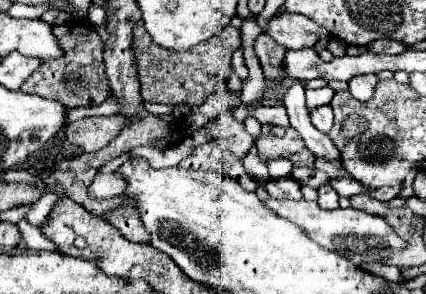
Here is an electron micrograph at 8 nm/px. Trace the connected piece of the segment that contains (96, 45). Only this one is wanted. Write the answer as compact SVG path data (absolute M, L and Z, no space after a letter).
M81 22L77 24L65 24L53 28L55 36L59 38L61 48L65 54L57 60L43 62L21 86L27 94L37 94L45 98L53 98L63 102L67 108L79 108L79 106L97 106L105 102L111 96L109 80L105 76L105 64L103 64L103 40L99 34Z

